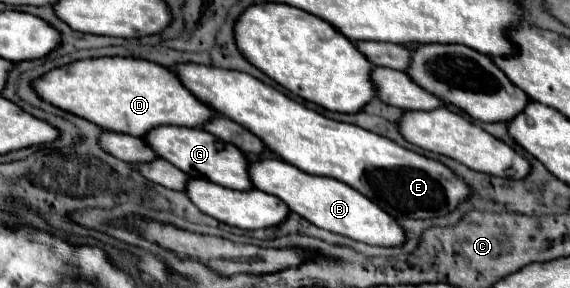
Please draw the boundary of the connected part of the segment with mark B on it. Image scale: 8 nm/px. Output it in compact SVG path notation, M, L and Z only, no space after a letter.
M274 158L250 162L248 170L250 170L248 174L252 174L252 186L256 190L262 190L266 194L280 198L290 212L296 212L298 216L306 218L318 228L324 228L324 230L348 236L352 240L372 244L372 246L400 246L406 238L404 230L396 224L396 220L390 214L386 214L380 206L376 206L366 196L346 186L344 182L306 174L298 170L296 166L290 166L288 162L274 160Z

